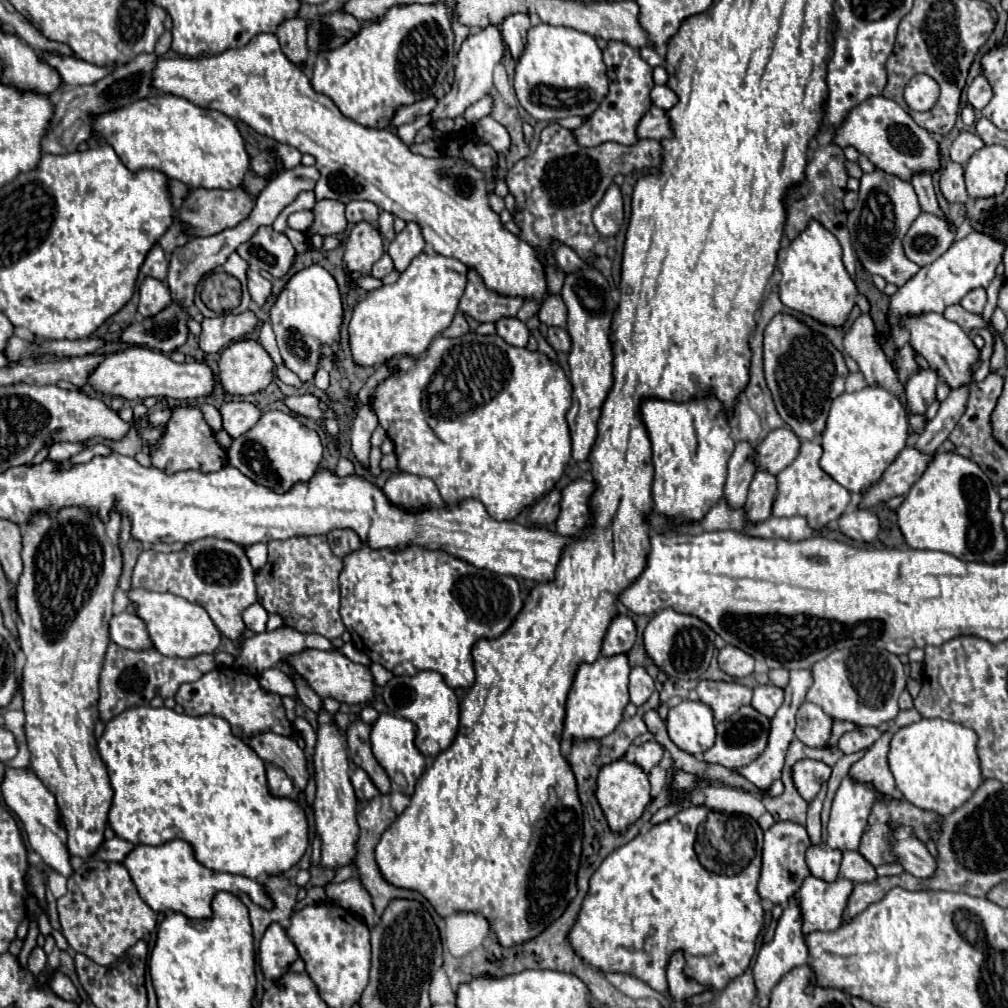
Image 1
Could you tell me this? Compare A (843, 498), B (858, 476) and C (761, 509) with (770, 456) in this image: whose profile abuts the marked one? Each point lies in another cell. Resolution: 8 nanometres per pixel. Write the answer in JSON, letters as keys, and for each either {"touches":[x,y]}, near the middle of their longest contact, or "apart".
{"A":{"touches":[793,460]},"B":"apart","C":{"touches":[766,471]}}

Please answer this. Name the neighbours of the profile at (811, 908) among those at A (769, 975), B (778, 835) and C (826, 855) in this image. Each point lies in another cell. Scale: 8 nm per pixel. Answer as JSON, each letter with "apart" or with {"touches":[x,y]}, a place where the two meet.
{"A":{"touches":[801,914]},"B":{"touches":[802,882]},"C":{"touches":[823,879]}}

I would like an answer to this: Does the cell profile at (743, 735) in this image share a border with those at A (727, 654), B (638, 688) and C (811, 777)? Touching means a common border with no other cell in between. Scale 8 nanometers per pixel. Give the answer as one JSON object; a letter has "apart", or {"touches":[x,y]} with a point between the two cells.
{"A":"apart","B":"apart","C":"apart"}

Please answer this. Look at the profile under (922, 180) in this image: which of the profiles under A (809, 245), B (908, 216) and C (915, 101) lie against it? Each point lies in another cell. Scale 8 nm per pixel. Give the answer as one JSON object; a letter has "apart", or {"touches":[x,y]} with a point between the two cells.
{"A":"apart","B":{"touches":[916,195]},"C":"apart"}

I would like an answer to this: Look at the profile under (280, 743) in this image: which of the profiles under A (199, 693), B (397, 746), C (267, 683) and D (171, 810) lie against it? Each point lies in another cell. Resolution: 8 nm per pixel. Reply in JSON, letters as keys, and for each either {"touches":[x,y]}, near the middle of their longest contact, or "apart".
{"A":{"touches":[271,731]},"B":"apart","C":"apart","D":{"touches":[255,753]}}

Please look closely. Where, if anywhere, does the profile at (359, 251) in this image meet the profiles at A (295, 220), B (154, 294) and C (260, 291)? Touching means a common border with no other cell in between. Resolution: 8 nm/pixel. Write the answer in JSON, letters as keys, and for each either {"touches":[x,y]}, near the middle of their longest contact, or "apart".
{"A":"apart","B":"apart","C":"apart"}

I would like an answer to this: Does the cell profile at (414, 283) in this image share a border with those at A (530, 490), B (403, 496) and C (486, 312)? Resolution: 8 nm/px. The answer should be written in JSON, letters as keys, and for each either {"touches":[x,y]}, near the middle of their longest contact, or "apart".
{"A":{"touches":[412,354]},"B":"apart","C":{"touches":[464,290]}}

